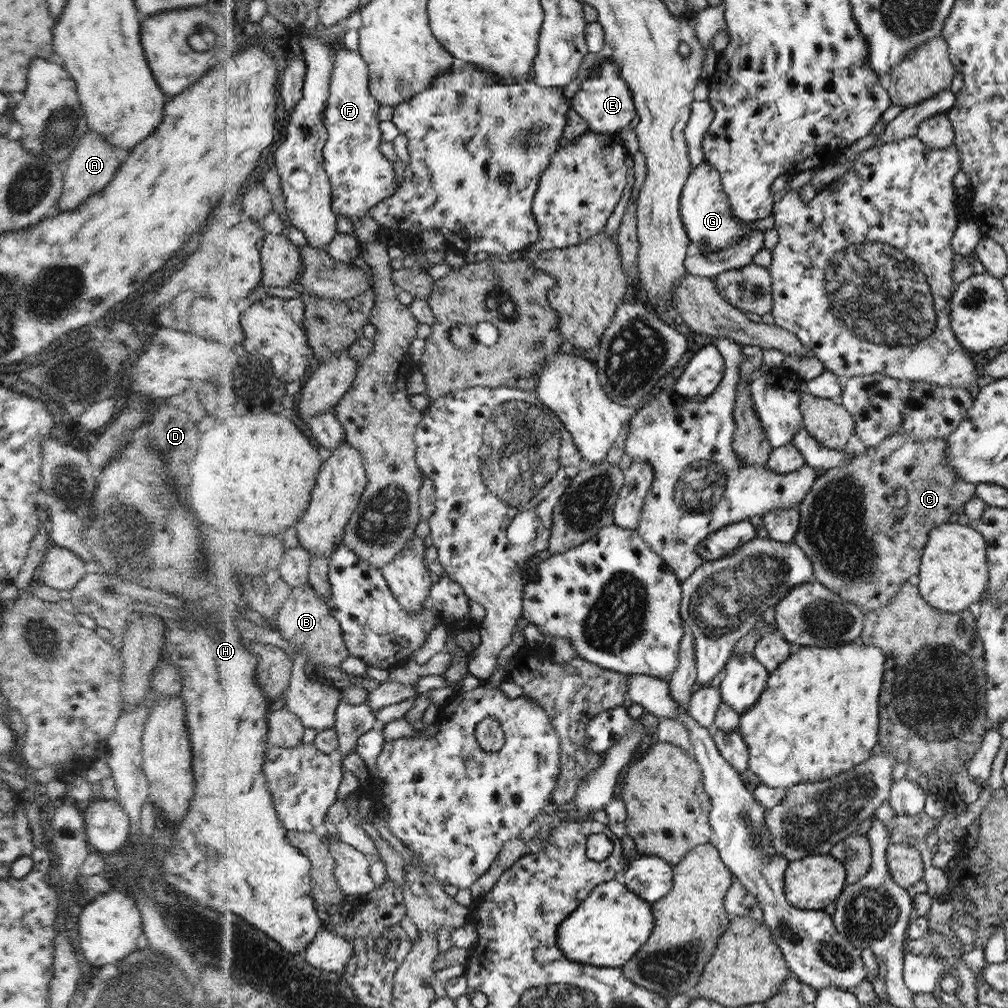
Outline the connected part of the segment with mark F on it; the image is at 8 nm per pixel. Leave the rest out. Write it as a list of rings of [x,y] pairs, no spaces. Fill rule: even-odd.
[[[359,50],[339,51],[326,111],[330,138],[325,148],[325,167],[333,181],[334,209],[353,222],[369,216],[372,209],[394,197],[401,187],[396,166],[382,154],[385,139],[380,121],[381,105],[370,93],[370,84],[370,64],[365,56]]]

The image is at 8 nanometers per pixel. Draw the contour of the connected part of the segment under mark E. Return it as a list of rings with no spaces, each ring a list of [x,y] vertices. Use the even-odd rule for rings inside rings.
[[[602,60],[593,68],[580,85],[572,99],[572,110],[576,111],[594,133],[616,133],[628,127],[636,118],[636,105],[627,81],[621,76],[620,69],[613,61]]]

